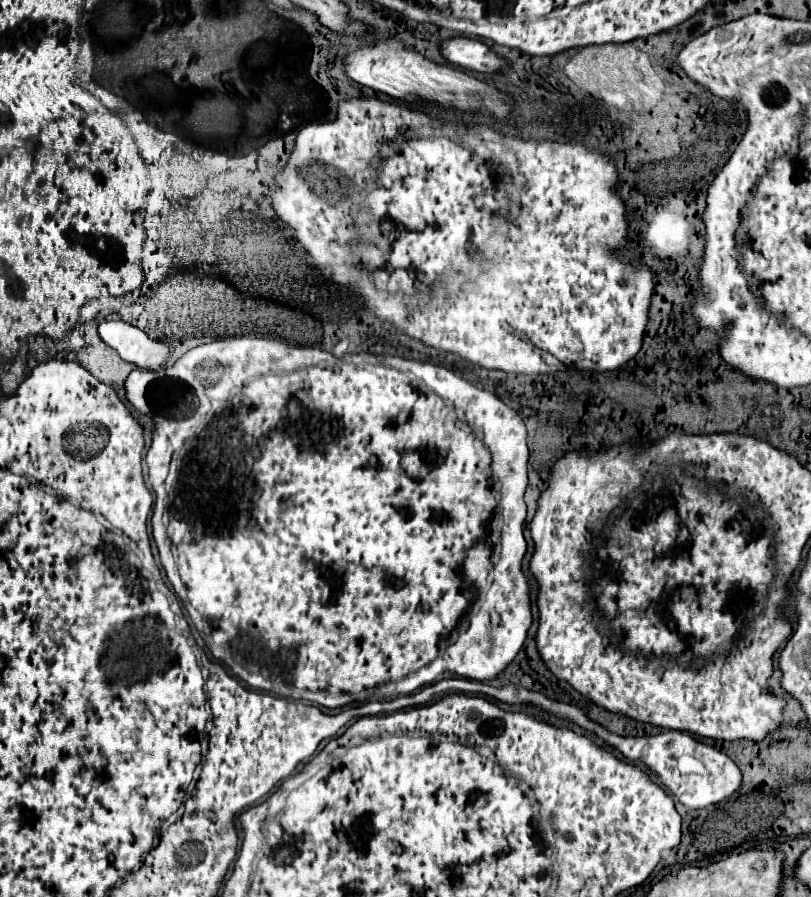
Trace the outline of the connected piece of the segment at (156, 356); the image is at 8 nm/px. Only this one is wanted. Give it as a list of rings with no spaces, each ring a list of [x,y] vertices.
[[[125,321],[101,323],[99,335],[109,347],[113,347],[119,353],[121,359],[141,369],[159,369],[171,355],[171,345],[151,339],[145,331]]]

